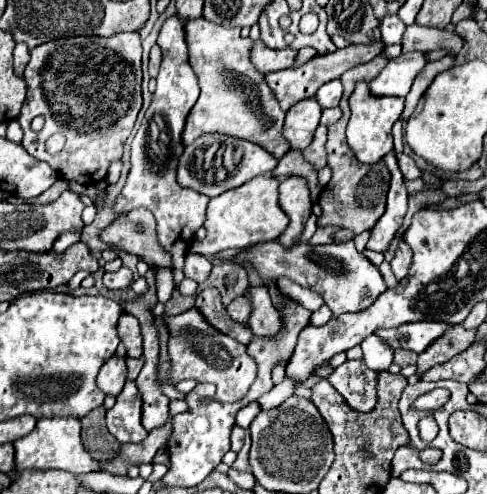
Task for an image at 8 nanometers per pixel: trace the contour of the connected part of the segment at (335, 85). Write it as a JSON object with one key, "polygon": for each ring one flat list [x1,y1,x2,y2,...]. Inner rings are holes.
{"polygon":[[338,79,324,83,324,85,318,89,318,93,316,93,316,101,320,103,322,109,336,107,338,101,340,101,340,97,342,97,342,83,340,83]]}

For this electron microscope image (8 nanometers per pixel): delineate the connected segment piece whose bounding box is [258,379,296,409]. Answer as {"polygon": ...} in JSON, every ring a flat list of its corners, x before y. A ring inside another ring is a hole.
{"polygon":[[284,379,280,385,276,385,272,391,268,391,266,395,262,395,262,397,258,399,260,407,262,407,262,409,270,409,270,407,280,405,284,399,288,399,290,395,294,395,294,387,296,387,294,379]]}

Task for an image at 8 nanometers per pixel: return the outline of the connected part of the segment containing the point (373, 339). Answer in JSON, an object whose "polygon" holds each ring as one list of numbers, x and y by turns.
{"polygon":[[370,335,362,341,362,353,366,367,374,371,386,371,394,361,394,349,388,347,388,343,384,343,378,335]]}

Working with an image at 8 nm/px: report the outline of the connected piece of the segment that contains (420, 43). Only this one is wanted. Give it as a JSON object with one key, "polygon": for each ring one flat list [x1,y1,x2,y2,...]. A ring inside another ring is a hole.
{"polygon":[[410,25,404,33,404,39,402,39,404,51,444,49,450,55,456,55,462,45,464,45,464,39,460,39,460,35,456,35,454,31,420,27,420,25]]}

